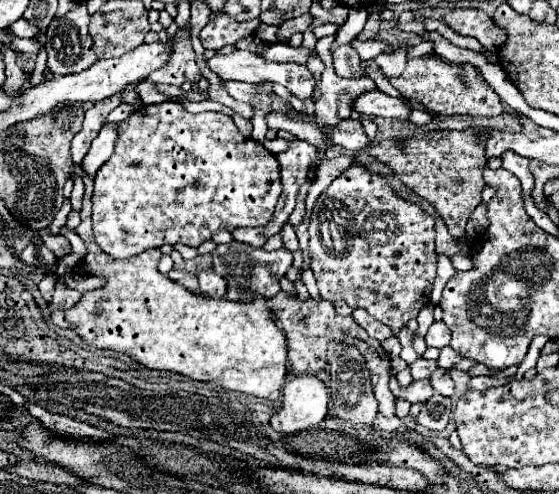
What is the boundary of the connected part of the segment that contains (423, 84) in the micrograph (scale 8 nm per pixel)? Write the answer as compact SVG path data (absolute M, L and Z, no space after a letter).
M439 55L415 57L407 61L401 77L387 77L387 81L407 99L427 105L431 111L441 115L501 115L503 105L495 89L481 79L473 65L449 65Z

